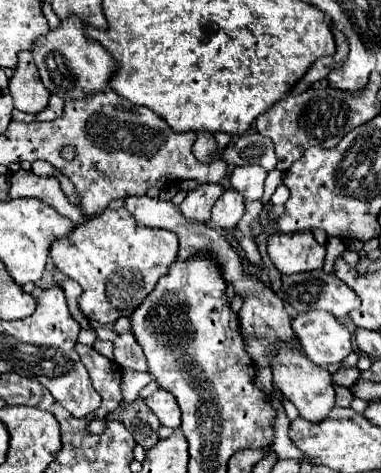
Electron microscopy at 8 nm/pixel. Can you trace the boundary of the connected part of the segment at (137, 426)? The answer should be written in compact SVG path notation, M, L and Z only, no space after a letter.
M137 397L133 403L119 405L109 415L109 419L121 421L131 431L135 441L139 445L143 445L143 449L151 449L159 441L157 431L159 431L161 423L157 421L157 415L145 405L145 401L141 397Z

